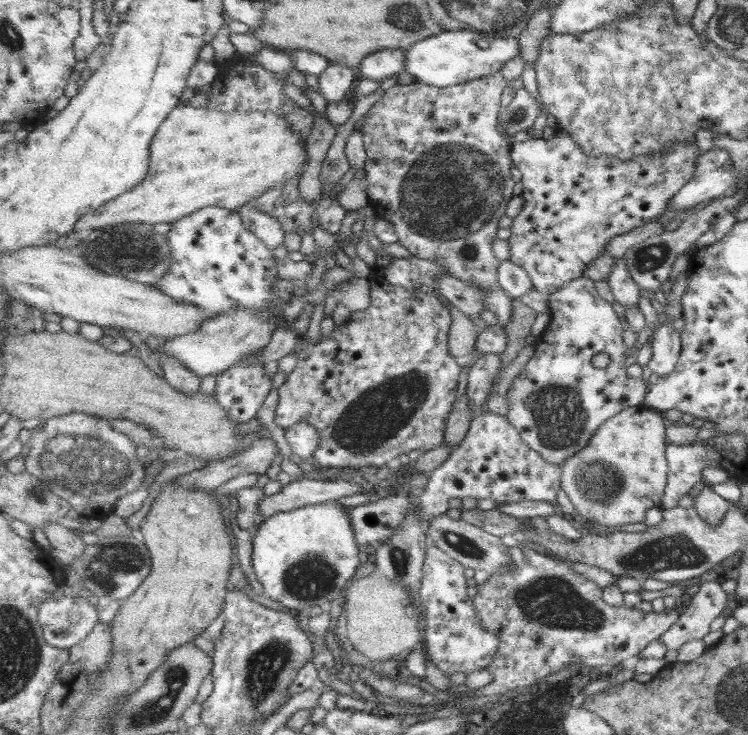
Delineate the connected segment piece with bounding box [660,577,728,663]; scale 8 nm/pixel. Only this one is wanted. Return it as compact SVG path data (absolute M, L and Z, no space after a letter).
M704 577L698 582L698 590L690 597L689 604L683 607L678 620L665 634L661 642L668 648L666 659L669 663L676 660L679 647L688 640L702 640L707 636L709 624L717 618L728 597L721 589L720 580Z

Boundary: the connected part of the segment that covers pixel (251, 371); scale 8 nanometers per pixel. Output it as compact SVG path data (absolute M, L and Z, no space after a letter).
M259 349L251 355L247 355L236 362L232 368L217 375L218 385L215 396L220 405L229 413L232 421L239 423L252 421L257 416L259 408L263 406L263 402L267 400L271 388L273 388L273 380L265 375L263 364L266 360L262 354L265 354L265 349Z

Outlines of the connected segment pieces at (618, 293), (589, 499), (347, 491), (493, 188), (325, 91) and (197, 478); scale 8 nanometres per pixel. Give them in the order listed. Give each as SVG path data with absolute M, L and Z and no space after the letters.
M617 259L613 274L609 276L608 285L614 295L615 303L621 310L627 307L637 308L639 299L645 295L642 288L627 272L627 262L623 259Z
M636 406L622 410L597 429L591 442L583 450L560 464L563 471L562 490L577 512L588 521L592 520L611 528L645 522L647 510L659 506L668 486L670 466L667 458L667 428L668 422L662 412L647 406Z
M312 476L305 480L284 482L283 488L273 495L265 495L260 502L264 520L281 512L289 512L309 505L333 503L339 498L361 494L363 488L345 480L319 480Z
M501 71L476 78L475 80L441 88L440 86L431 86L418 81L410 84L397 84L392 86L382 97L369 109L359 123L359 128L364 136L365 148L368 154L365 172L368 180L367 194L369 194L370 207L373 208L375 218L381 218L391 222L394 225L399 243L407 249L411 255L417 258L437 262L445 268L445 273L459 278L469 284L477 284L484 290L484 297L488 302L487 310L493 312L499 324L507 330L506 326L510 323L514 308L513 298L508 295L506 290L501 287L498 278L498 269L501 267L501 260L494 253L493 244L497 239L497 230L501 228L501 218L505 217L505 210L509 200L513 198L513 188L515 180L511 176L511 166L513 163L512 143L505 137L504 131L500 126L501 96L505 92L509 81L504 77Z
M331 62L330 65L318 77L317 90L331 102L347 100L347 94L354 92L355 72L345 64Z
M265 437L255 440L250 448L221 461L210 461L201 469L179 476L177 486L203 490L217 490L229 480L243 474L263 475L277 458L277 444Z

